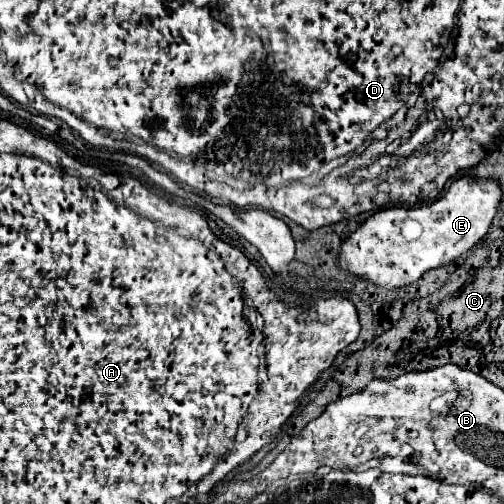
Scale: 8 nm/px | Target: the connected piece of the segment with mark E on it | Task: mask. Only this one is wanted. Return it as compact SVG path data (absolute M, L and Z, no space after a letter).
M461 177L453 181L441 199L425 207L383 209L371 215L347 241L343 241L339 267L385 289L405 287L417 281L425 271L447 265L469 251L487 233L499 201L501 187L497 181Z

